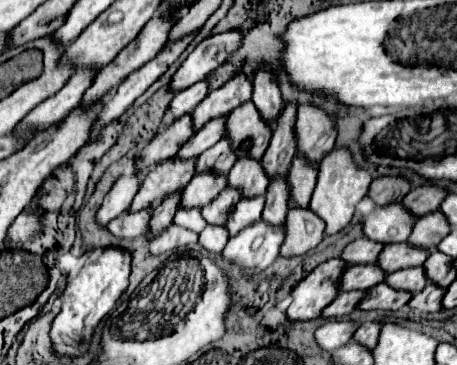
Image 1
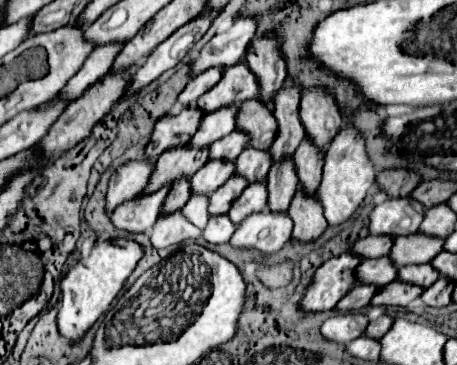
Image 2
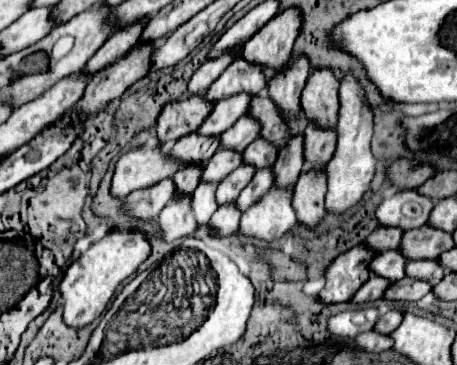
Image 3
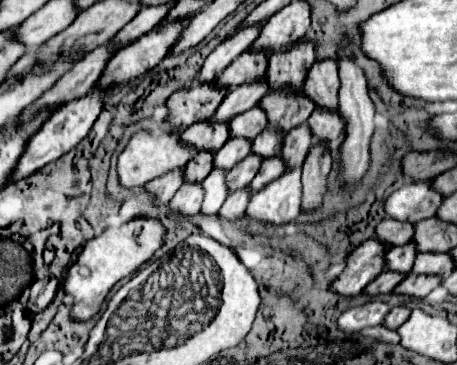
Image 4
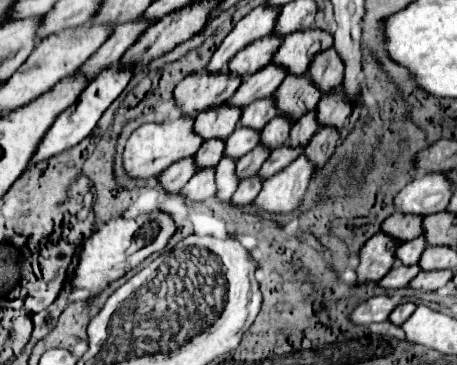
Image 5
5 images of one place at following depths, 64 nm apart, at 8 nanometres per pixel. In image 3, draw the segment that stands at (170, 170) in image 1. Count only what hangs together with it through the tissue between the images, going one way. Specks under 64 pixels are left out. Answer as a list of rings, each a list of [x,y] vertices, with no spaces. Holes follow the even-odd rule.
[[[190,132],[176,140],[172,148],[172,156],[184,160],[184,164],[206,162],[220,146],[220,136],[202,136],[198,132]]]

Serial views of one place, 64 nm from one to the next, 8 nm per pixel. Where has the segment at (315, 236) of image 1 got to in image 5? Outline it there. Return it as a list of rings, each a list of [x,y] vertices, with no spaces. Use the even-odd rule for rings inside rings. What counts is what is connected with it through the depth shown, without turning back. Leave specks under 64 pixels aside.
[[[320,126],[316,130],[316,134],[308,144],[308,156],[316,160],[316,166],[322,166],[332,156],[338,140],[340,140],[340,134],[334,126]]]

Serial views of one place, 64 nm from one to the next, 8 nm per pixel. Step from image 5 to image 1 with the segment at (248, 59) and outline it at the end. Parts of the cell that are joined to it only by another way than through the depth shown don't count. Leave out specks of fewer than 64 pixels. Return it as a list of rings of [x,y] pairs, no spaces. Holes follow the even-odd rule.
[[[236,72],[226,84],[210,92],[194,110],[194,132],[200,130],[208,120],[230,114],[236,106],[244,104],[252,96],[252,80],[244,72]]]

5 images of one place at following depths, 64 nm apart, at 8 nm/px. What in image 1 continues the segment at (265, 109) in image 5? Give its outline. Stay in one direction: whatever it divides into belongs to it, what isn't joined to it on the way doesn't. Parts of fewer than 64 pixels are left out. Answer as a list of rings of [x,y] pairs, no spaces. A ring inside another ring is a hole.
[[[222,138],[212,148],[202,152],[196,162],[196,172],[202,170],[216,170],[216,172],[228,172],[232,164],[236,162],[236,150],[232,146],[232,140]]]

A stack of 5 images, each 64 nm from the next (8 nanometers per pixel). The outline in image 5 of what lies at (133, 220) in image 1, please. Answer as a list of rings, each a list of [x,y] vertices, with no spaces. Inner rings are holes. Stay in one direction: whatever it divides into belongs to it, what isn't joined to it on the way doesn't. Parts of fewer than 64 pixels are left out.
[[[188,156],[184,160],[174,162],[170,168],[166,168],[164,174],[160,176],[160,182],[168,192],[176,192],[196,174],[196,168],[198,166],[196,166],[194,156]]]

